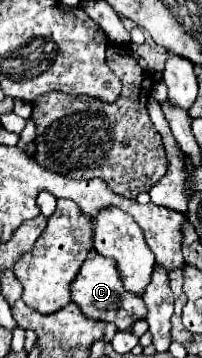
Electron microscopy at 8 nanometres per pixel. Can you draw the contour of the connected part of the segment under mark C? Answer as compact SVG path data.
M96 252L86 258L86 262L82 264L76 280L72 282L72 302L76 302L80 306L80 310L82 310L84 316L88 316L92 320L112 322L112 324L118 326L118 330L130 330L136 320L146 320L146 304L142 302L142 298L138 298L136 294L130 294L130 292L122 290L122 278L118 278L118 268L114 266L114 262L110 262L110 258L102 258Z

